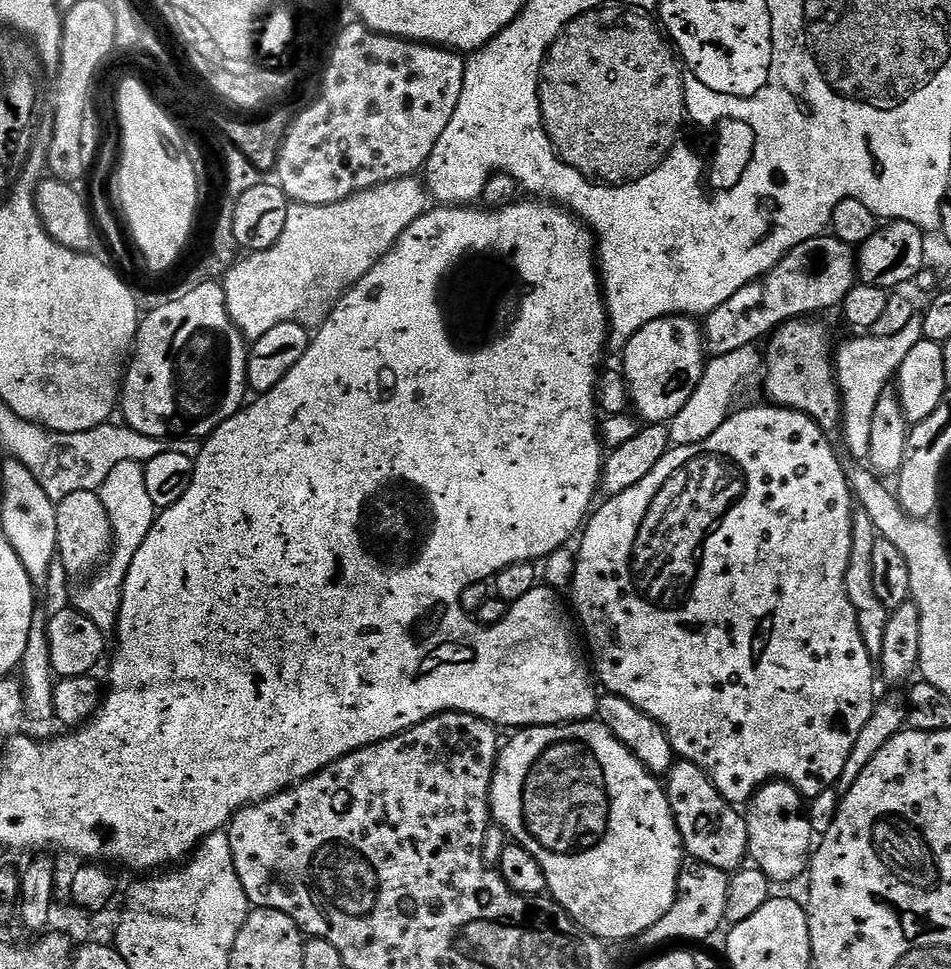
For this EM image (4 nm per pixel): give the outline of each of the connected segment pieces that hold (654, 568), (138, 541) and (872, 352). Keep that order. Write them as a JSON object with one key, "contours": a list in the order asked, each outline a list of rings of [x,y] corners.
{"contours":[[[[767,407],[744,408],[741,412],[739,410],[733,411],[728,420],[722,422],[722,426],[718,426],[718,430],[714,430],[714,434],[710,434],[710,438],[681,448],[669,447],[667,454],[658,462],[658,466],[654,466],[654,470],[650,470],[650,474],[646,474],[646,478],[642,478],[642,482],[638,482],[638,486],[630,486],[630,490],[622,490],[616,496],[607,497],[604,500],[605,504],[601,508],[599,505],[583,525],[582,535],[579,537],[579,540],[581,539],[580,548],[578,547],[576,552],[576,573],[570,589],[573,604],[571,607],[574,609],[575,619],[582,629],[582,636],[586,641],[591,663],[594,665],[595,679],[599,683],[600,680],[604,683],[603,691],[626,698],[626,702],[634,702],[634,706],[638,706],[638,710],[642,710],[642,714],[650,714],[650,718],[654,718],[654,722],[658,722],[666,730],[666,738],[670,738],[670,746],[676,751],[677,757],[700,767],[712,780],[722,798],[735,806],[747,805],[756,795],[758,789],[773,782],[793,784],[800,791],[801,796],[805,798],[822,794],[827,788],[836,788],[838,778],[842,778],[842,770],[846,770],[846,758],[850,758],[850,750],[854,750],[854,742],[858,742],[858,734],[862,734],[862,726],[866,726],[878,700],[878,695],[876,696],[878,672],[874,667],[874,657],[866,650],[866,642],[862,642],[862,634],[858,630],[858,618],[854,614],[854,606],[850,606],[850,598],[846,594],[846,566],[850,562],[854,497],[852,489],[848,486],[848,474],[845,465],[840,465],[840,460],[836,457],[831,442],[828,441],[831,440],[829,433],[821,430],[806,414],[793,408]]],[[[138,461],[119,463],[102,482],[98,495],[112,527],[114,547],[107,559],[95,569],[94,575],[91,577],[93,580],[77,590],[76,597],[70,600],[70,604],[77,612],[90,618],[90,622],[94,622],[94,626],[98,626],[98,630],[102,630],[105,634],[112,634],[116,631],[116,623],[120,617],[122,594],[126,574],[130,570],[130,562],[134,562],[134,554],[138,554],[138,546],[142,546],[142,542],[146,542],[146,534],[150,534],[150,530],[154,526],[158,509],[154,506],[150,494],[146,494],[144,464]]],[[[917,318],[912,320],[904,327],[903,330],[898,330],[898,334],[890,334],[889,336],[873,336],[871,334],[856,334],[853,340],[848,340],[844,345],[837,347],[834,352],[834,363],[836,366],[836,380],[840,383],[840,400],[844,404],[844,418],[842,421],[842,437],[844,436],[844,444],[848,447],[848,452],[853,456],[853,461],[864,462],[867,461],[868,451],[870,450],[870,421],[874,418],[874,406],[878,406],[878,398],[882,398],[882,394],[895,381],[896,374],[899,372],[902,362],[906,362],[906,354],[910,354],[910,350],[914,350],[914,346],[918,346],[918,342],[924,339],[924,321]]]]}

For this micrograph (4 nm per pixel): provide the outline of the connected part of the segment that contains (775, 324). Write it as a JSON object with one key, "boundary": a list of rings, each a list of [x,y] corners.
{"boundary":[[[825,234],[815,236],[798,246],[794,246],[770,270],[765,276],[738,290],[722,306],[718,306],[713,312],[707,313],[702,320],[702,331],[704,333],[704,347],[707,355],[712,358],[722,356],[733,356],[738,350],[759,345],[759,340],[771,337],[780,325],[787,320],[799,320],[801,318],[812,318],[816,312],[828,312],[831,308],[839,309],[844,303],[846,294],[856,287],[858,283],[858,256],[853,245],[842,242],[836,236]]]}

